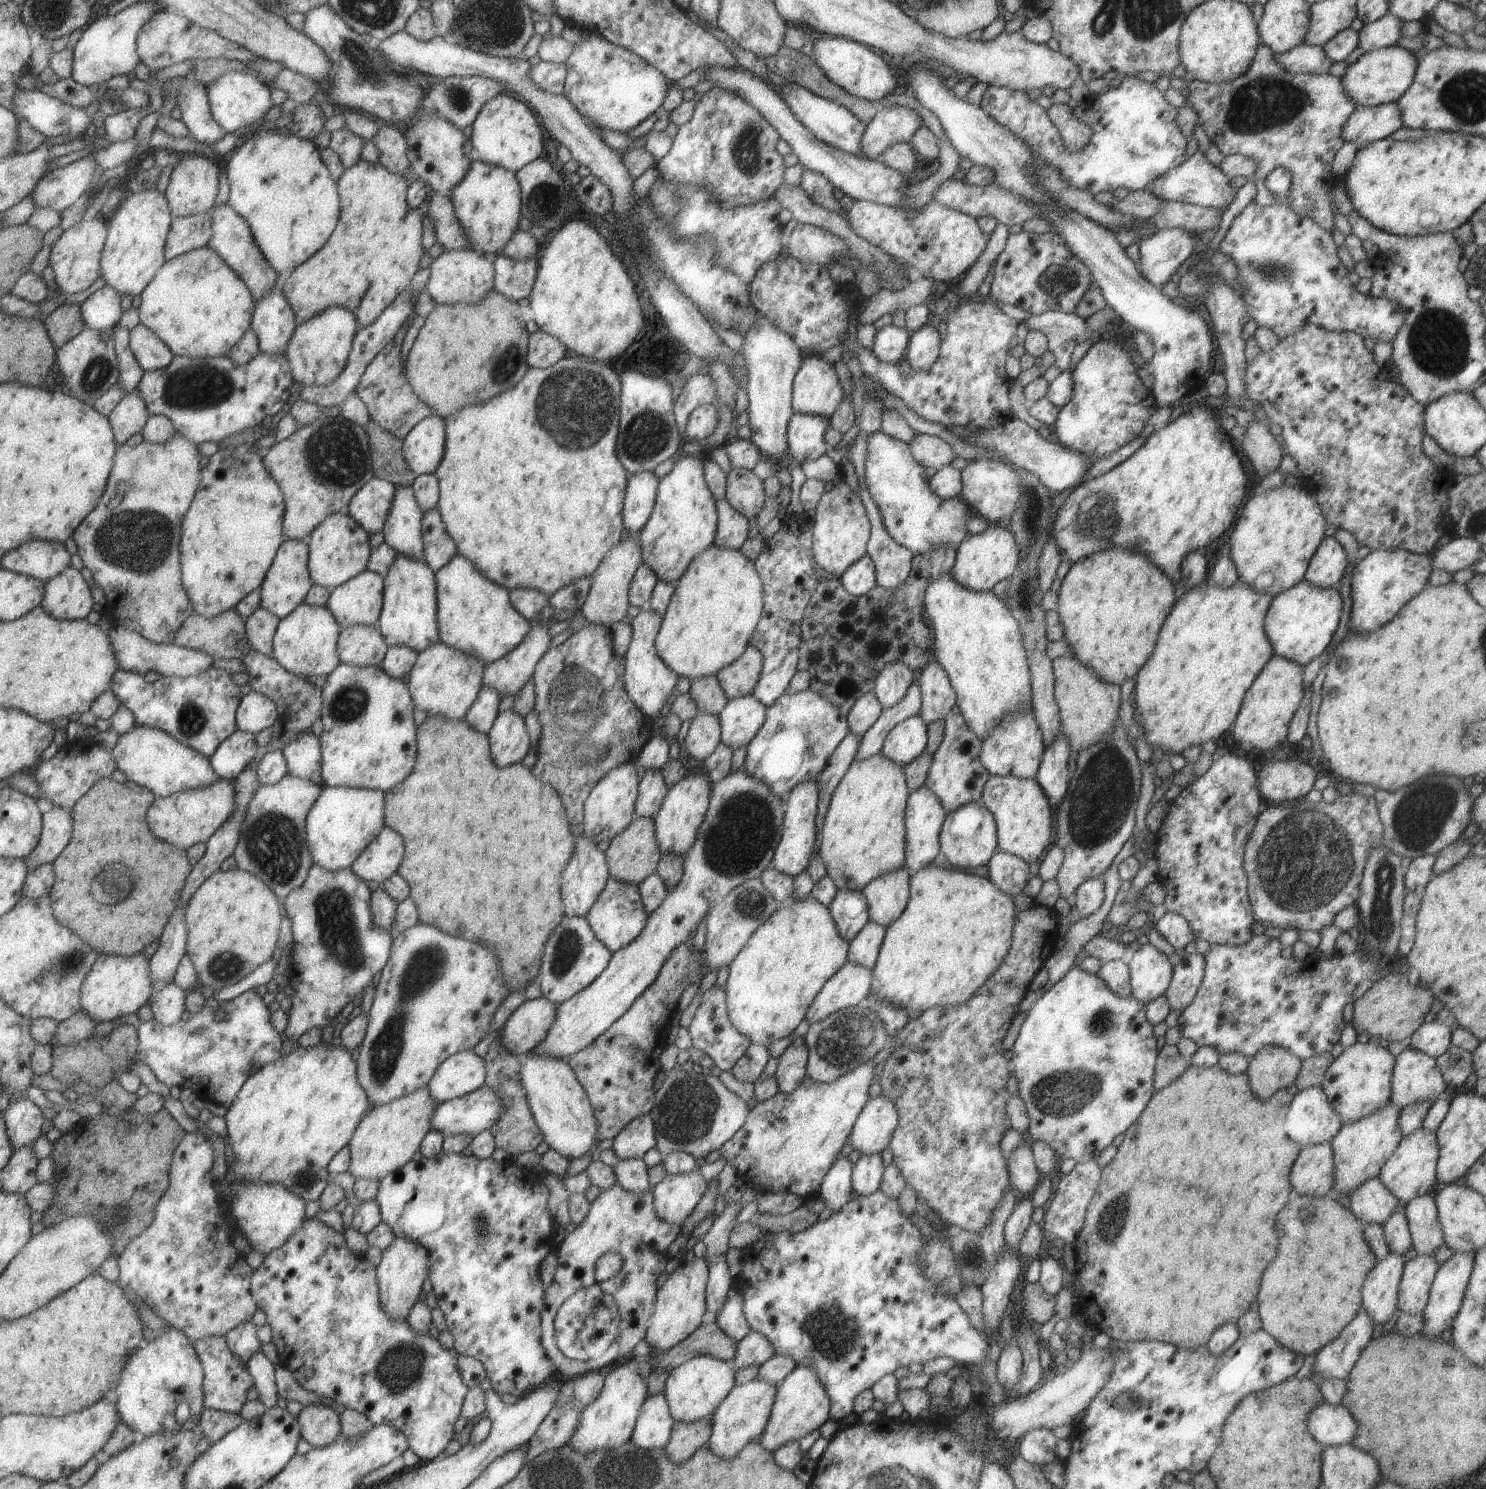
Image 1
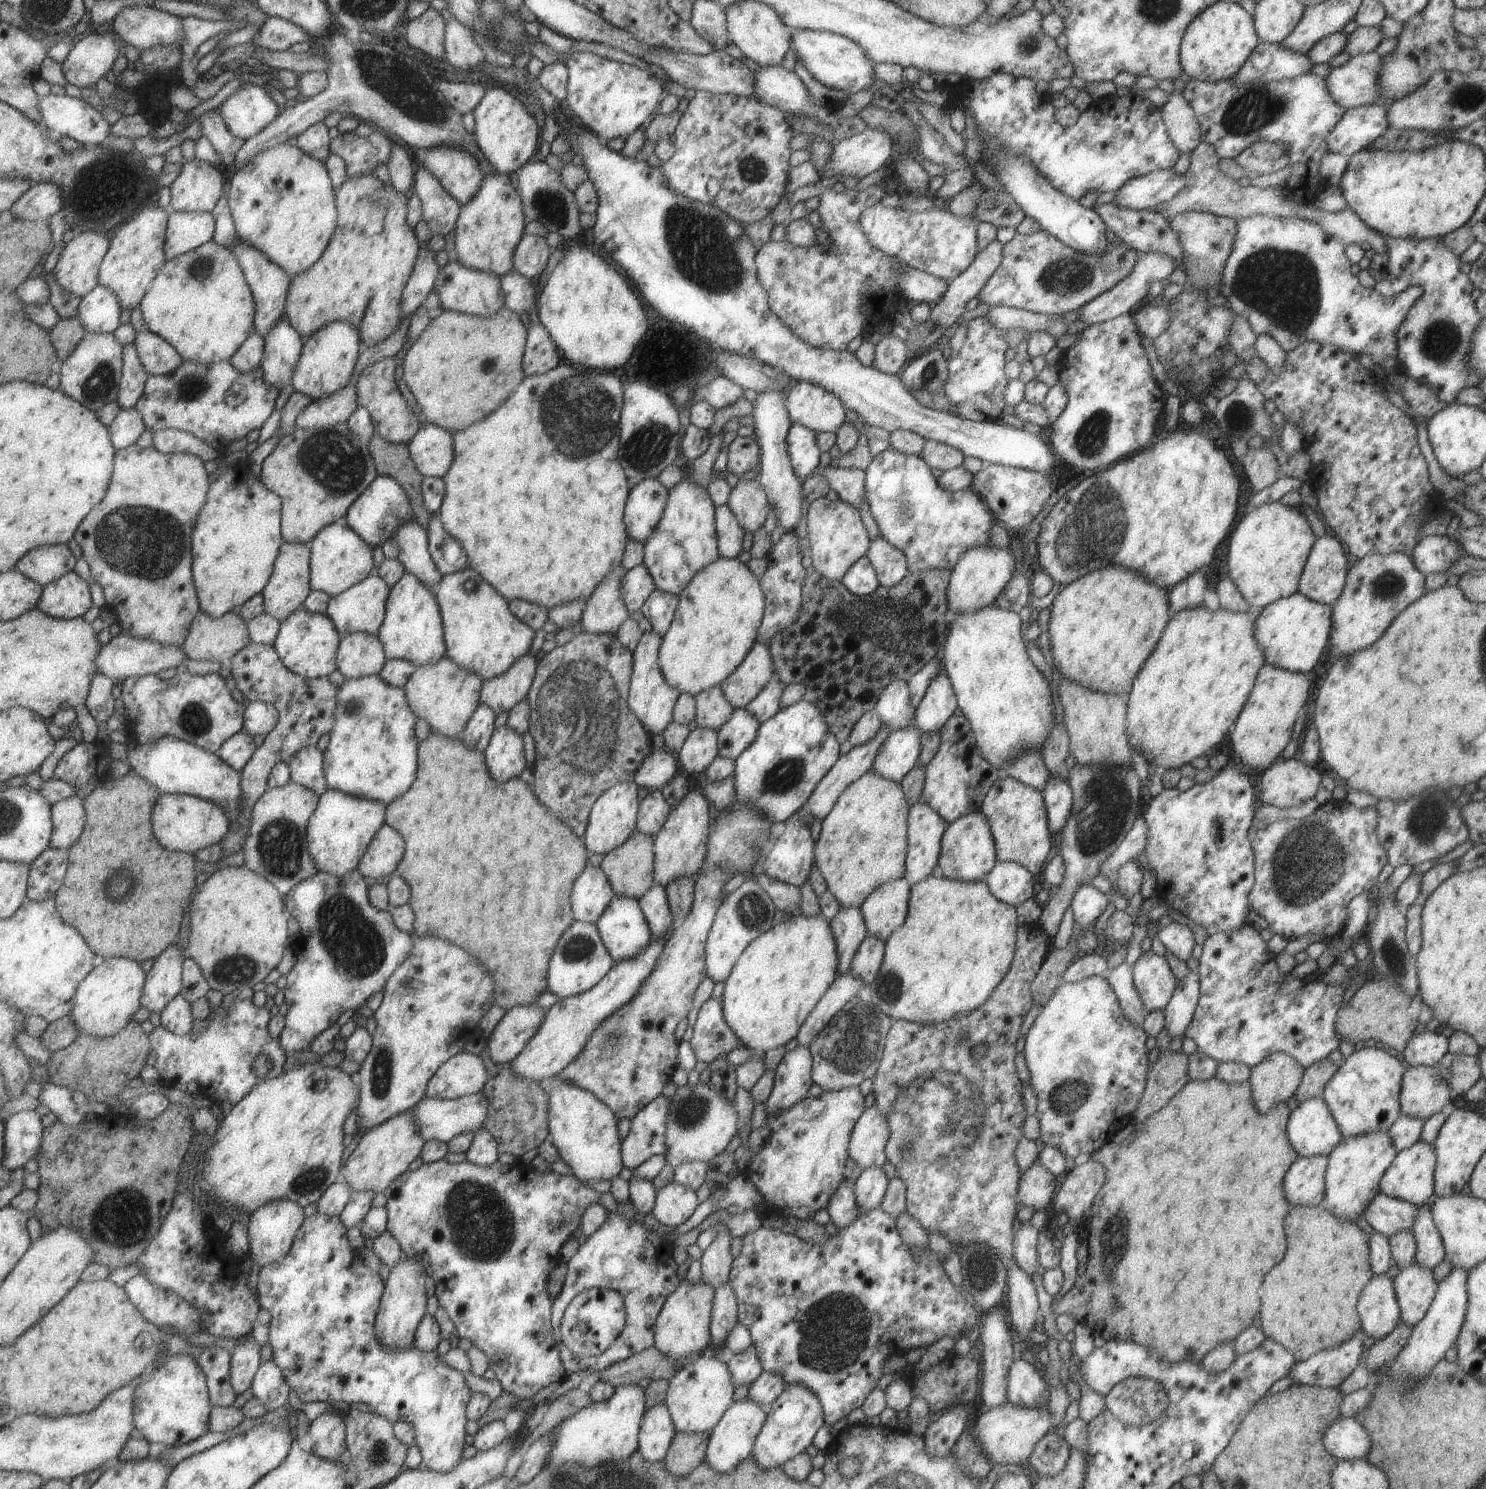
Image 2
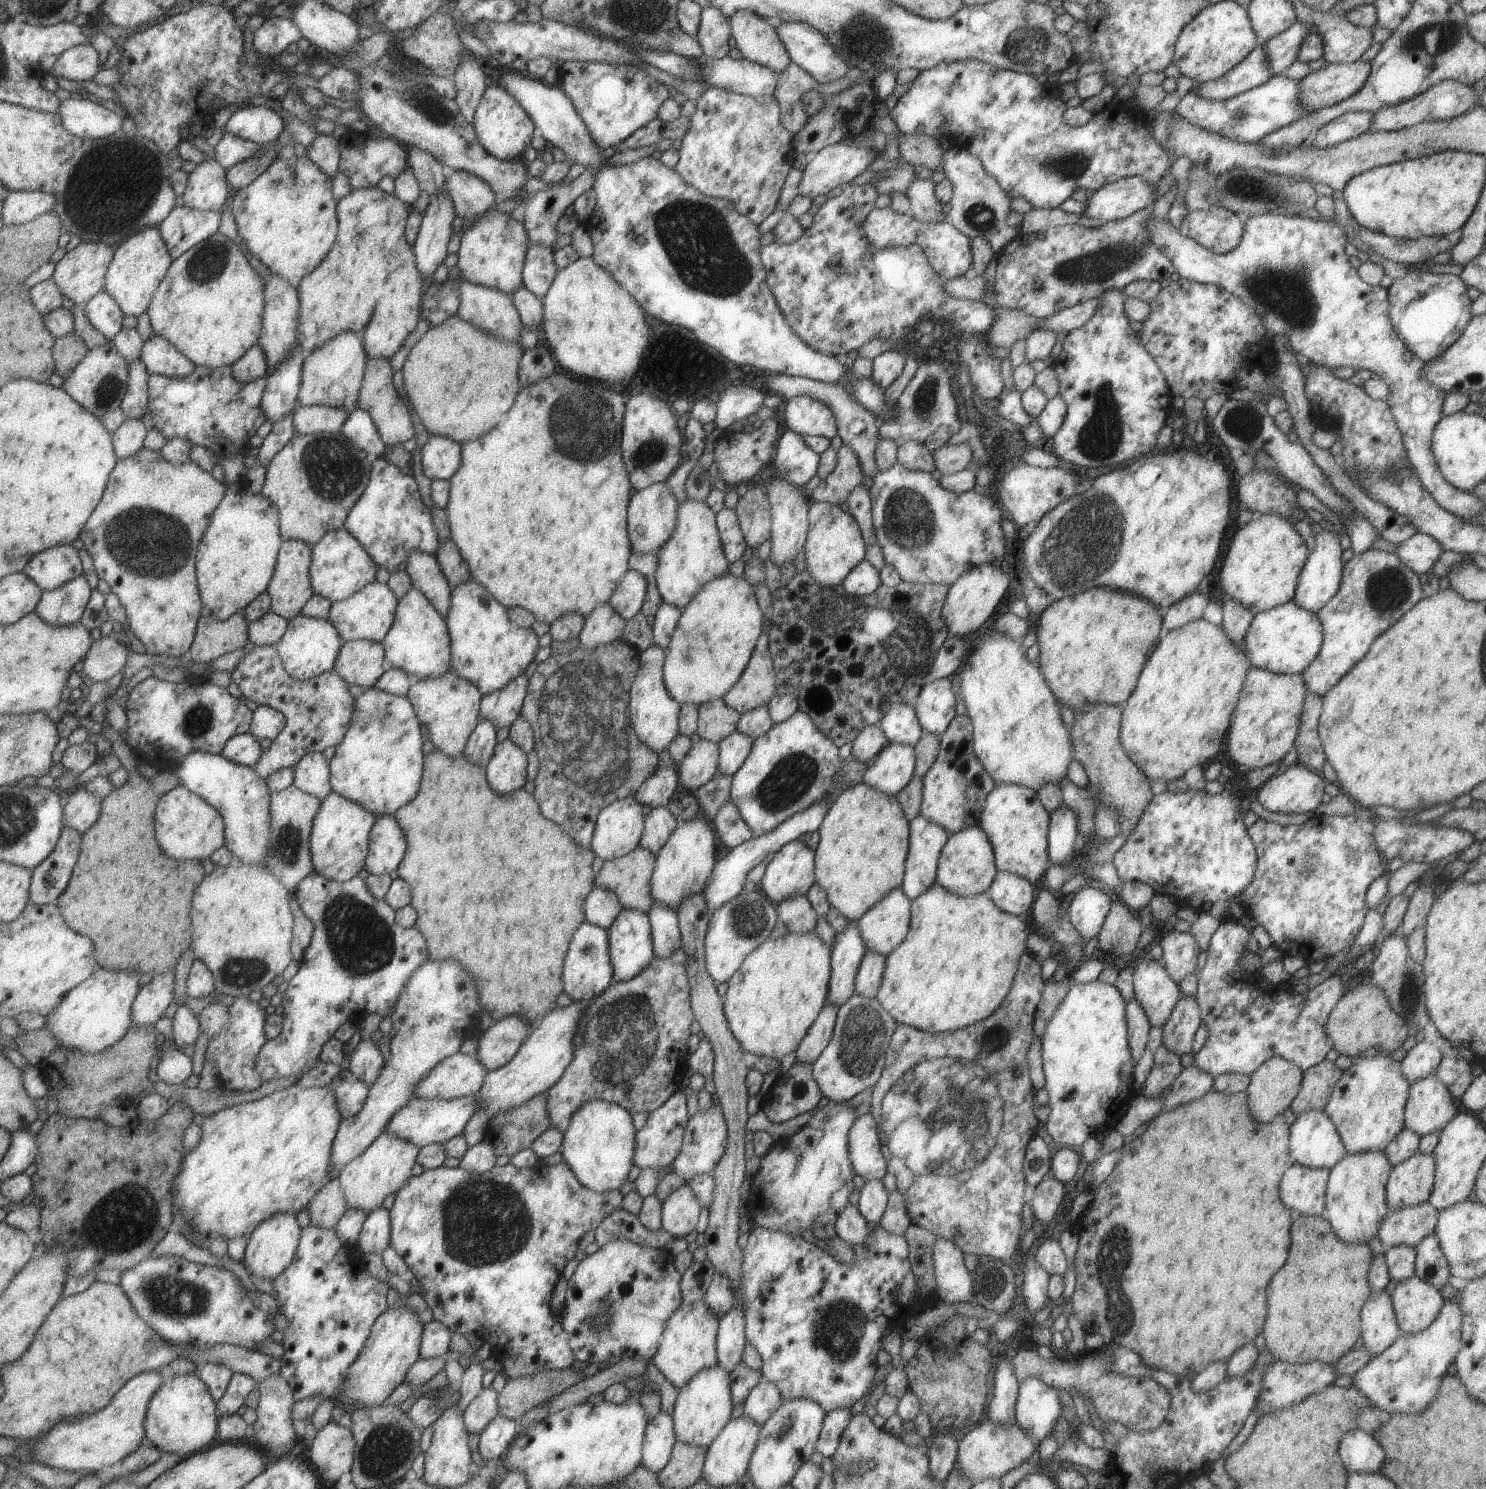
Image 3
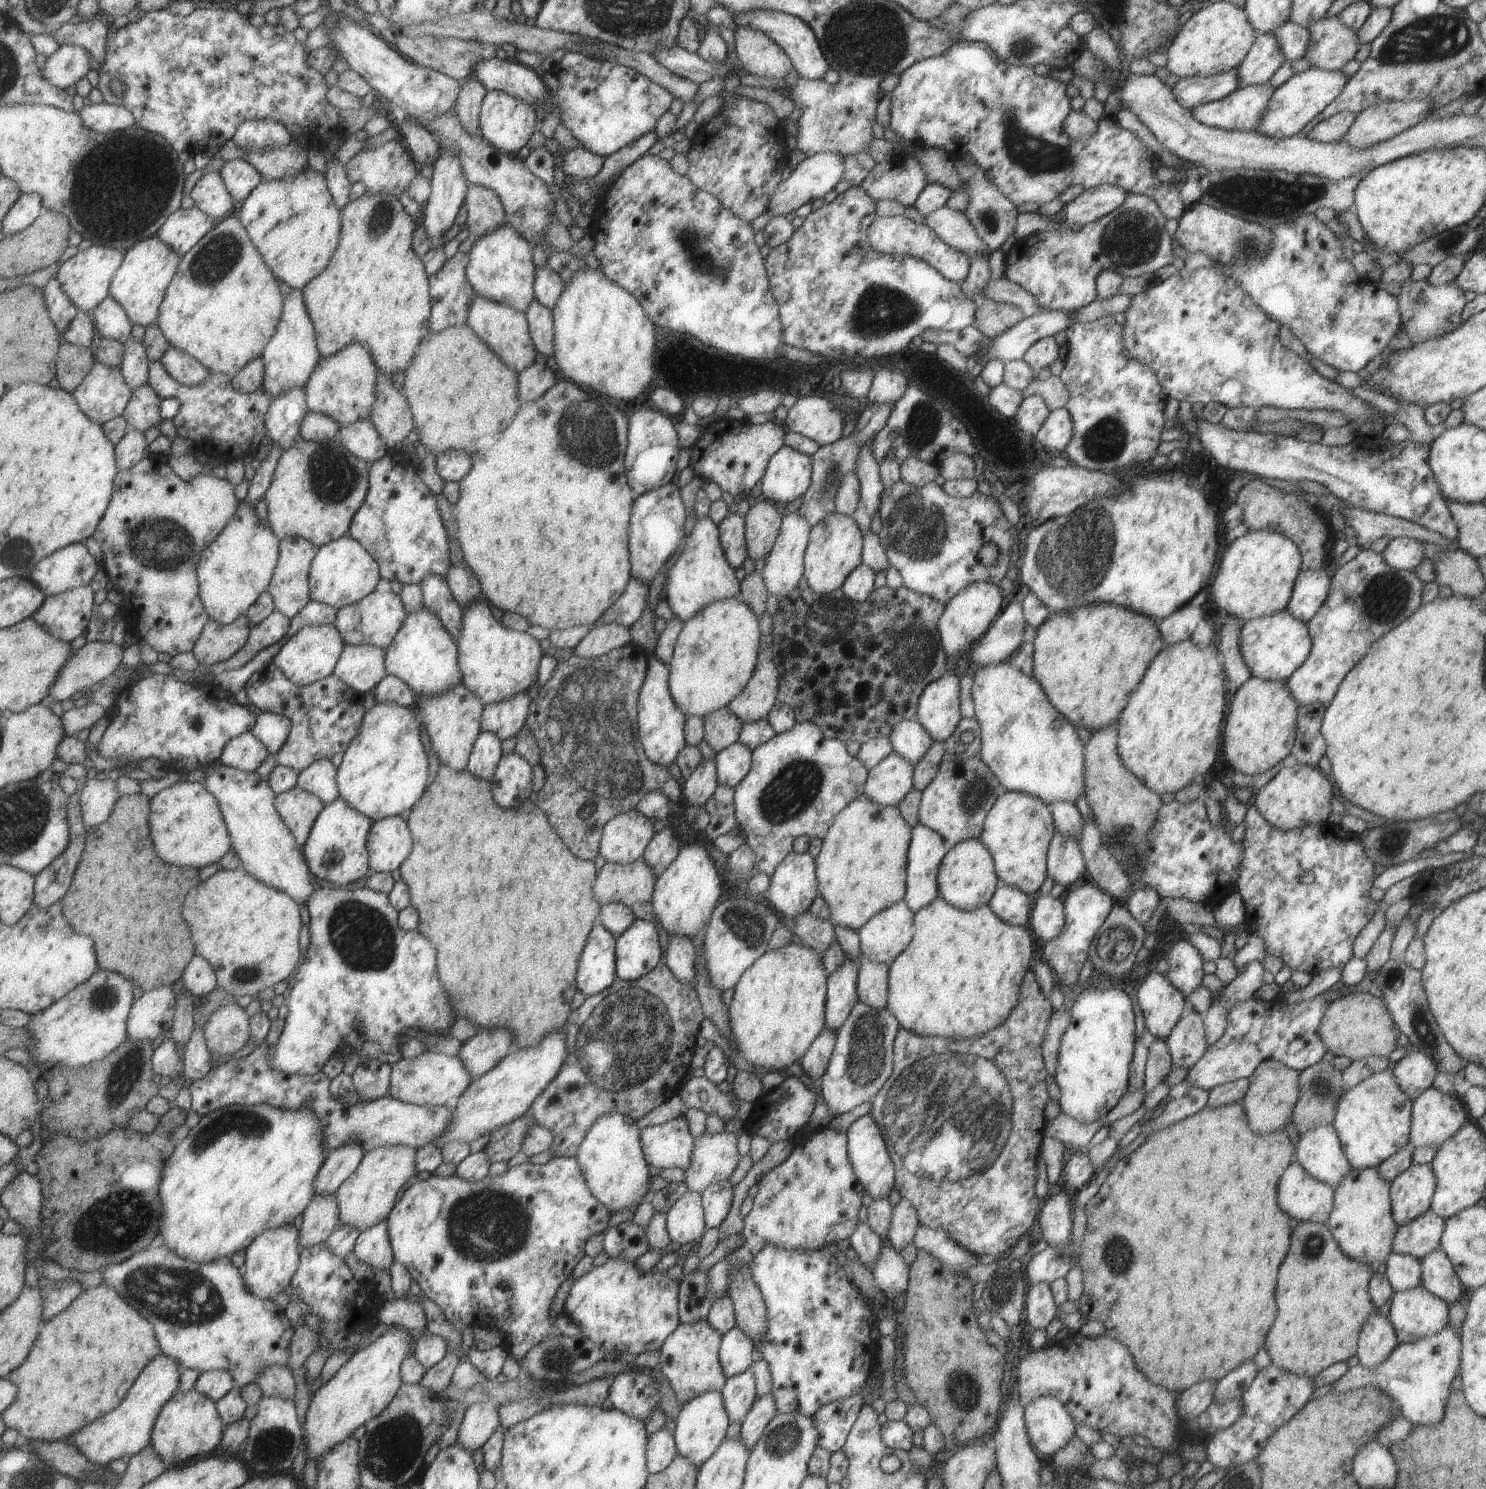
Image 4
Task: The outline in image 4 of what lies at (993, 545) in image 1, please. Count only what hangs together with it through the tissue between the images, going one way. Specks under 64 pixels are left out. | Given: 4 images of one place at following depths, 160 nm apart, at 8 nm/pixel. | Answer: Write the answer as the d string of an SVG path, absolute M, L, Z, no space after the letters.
M979 581L968 584L944 605L936 627L938 640L947 657L963 655L975 644L983 633L988 630L993 618L1003 607L1001 588L997 585Z

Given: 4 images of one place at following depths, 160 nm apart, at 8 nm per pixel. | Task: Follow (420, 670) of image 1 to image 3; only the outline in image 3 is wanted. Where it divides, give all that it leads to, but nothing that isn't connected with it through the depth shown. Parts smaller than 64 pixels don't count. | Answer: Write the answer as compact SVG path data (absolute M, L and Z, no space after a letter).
M454 670L438 677L413 679L409 685L407 700L412 704L413 712L420 724L425 724L429 741L433 748L443 754L454 757L462 754L467 739L479 721L480 698L482 694L474 684L461 678Z

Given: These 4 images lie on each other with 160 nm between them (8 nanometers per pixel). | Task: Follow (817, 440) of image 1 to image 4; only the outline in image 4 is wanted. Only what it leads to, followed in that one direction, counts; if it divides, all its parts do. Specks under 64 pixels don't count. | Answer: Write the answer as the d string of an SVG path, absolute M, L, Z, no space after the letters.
M787 445L778 448L760 478L763 498L779 507L801 497L810 483L811 461Z

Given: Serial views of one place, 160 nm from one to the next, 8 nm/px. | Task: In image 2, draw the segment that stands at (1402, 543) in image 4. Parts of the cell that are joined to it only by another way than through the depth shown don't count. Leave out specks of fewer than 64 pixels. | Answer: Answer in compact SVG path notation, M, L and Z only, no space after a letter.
M1446 535L1421 537L1410 550L1409 557L1421 574L1442 573L1459 556L1465 554L1457 541Z

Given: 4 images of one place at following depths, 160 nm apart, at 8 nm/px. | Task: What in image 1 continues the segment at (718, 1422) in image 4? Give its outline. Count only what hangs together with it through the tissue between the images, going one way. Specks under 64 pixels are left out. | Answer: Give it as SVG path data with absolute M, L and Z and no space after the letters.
M705 1355L690 1358L670 1370L662 1393L665 1395L672 1420L690 1423L711 1417L717 1405L733 1388L733 1374L729 1363Z

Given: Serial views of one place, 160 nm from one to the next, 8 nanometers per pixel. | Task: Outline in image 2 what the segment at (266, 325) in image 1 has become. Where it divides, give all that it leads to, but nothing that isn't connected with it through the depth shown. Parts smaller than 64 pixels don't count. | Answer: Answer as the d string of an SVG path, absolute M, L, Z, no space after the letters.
M282 318L265 340L266 351L262 360L265 380L281 389L291 382L297 359L303 350L303 339L287 320Z

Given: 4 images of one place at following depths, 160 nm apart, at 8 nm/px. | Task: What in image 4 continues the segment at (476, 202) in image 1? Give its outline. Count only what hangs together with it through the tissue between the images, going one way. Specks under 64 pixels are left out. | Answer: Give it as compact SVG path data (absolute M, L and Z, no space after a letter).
M505 223L493 232L478 237L466 255L466 279L471 283L477 296L494 300L524 314L530 301L534 299L536 266L532 261L533 246Z

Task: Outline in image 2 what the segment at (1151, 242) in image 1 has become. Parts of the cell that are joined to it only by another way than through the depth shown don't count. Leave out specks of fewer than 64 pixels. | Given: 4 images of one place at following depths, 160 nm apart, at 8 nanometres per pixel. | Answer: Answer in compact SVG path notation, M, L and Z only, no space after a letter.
M1141 253L1140 257L1134 262L1133 270L1125 278L1078 308L1078 320L1092 325L1131 312L1135 303L1139 304L1141 298L1149 292L1150 284L1153 281L1161 281L1163 278L1167 278L1174 268L1174 262L1168 256L1159 253Z

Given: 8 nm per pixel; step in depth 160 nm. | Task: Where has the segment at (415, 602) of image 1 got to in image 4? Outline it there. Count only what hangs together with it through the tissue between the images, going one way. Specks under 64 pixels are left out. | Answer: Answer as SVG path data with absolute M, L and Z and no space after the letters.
M422 604L415 612L406 613L401 628L398 628L392 643L385 648L385 672L387 675L393 675L402 680L416 695L441 695L462 682L457 653L454 640L443 630L437 617Z

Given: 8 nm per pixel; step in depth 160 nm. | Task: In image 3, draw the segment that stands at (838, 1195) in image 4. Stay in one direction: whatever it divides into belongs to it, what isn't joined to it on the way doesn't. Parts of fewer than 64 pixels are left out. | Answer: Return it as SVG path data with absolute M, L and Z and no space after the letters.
M833 1103L815 1108L808 1122L787 1140L777 1142L760 1158L758 1171L750 1177L750 1193L746 1197L746 1212L756 1227L800 1235L803 1230L834 1223L839 1213L849 1205L847 1198L853 1190L853 1175L848 1157L847 1133L856 1119L855 1109L845 1108L844 1103Z

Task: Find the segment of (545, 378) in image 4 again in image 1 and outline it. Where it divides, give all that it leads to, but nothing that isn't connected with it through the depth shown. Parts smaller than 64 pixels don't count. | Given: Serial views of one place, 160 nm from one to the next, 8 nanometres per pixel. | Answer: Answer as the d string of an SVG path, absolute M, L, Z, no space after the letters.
M539 330L528 335L526 352L526 365L528 367L547 368L566 354L569 352L554 336Z

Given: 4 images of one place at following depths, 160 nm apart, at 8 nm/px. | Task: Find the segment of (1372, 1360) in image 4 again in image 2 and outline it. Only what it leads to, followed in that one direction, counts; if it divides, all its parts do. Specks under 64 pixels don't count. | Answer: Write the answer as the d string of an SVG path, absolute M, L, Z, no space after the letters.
M1373 1275L1361 1289L1357 1302L1361 1329L1374 1340L1387 1336L1400 1321L1400 1310L1392 1280L1386 1275Z

